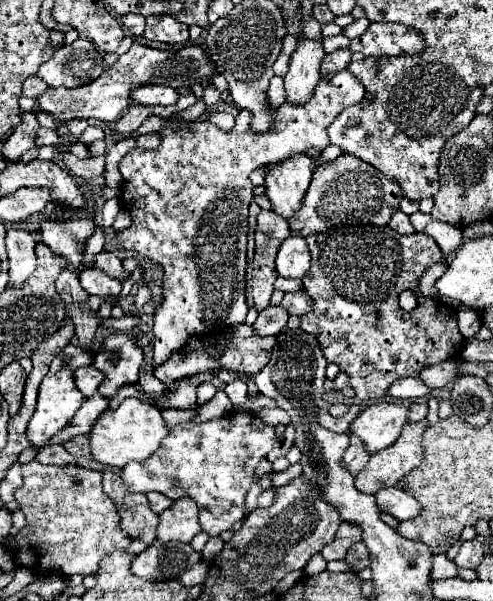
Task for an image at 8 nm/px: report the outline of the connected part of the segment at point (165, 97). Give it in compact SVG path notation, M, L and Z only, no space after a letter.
M141 86L141 90L133 90L133 100L137 104L175 104L179 98L179 94L173 88L165 88L165 86Z

